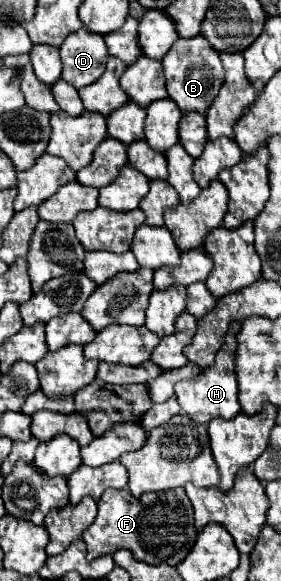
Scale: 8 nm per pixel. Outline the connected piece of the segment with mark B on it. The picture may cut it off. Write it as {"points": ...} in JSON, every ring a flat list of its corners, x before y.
{"points":[[195,36,193,40,177,40,173,50,163,58,163,72,167,80,169,98,179,106,181,112,199,112,205,114,213,104,221,84,223,84,223,66,219,54,211,48,205,36]]}

